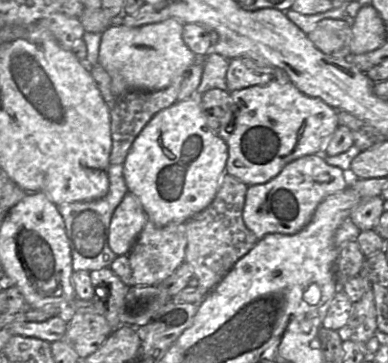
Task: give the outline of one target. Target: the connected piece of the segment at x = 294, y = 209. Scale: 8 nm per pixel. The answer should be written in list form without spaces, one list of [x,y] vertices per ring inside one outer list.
[[[318,154],[300,157],[288,163],[273,179],[248,187],[243,220],[258,240],[268,234],[292,235],[311,221],[317,206],[328,196],[349,185],[350,174],[331,166]]]

